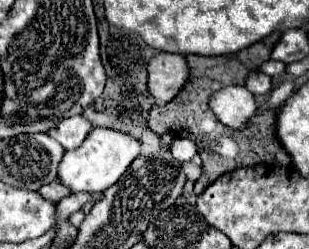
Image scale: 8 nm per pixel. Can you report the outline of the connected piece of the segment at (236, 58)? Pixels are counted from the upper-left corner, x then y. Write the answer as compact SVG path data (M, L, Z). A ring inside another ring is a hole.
M276 32L276 34L264 38L262 42L256 42L254 46L250 46L246 50L240 50L240 52L236 52L232 56L212 56L212 58L194 56L194 54L186 56L188 68L190 68L190 78L188 78L186 88L182 88L176 94L176 98L172 98L170 104L150 110L148 126L156 136L176 134L176 136L192 138L198 144L198 154L202 158L202 176L194 184L194 194L196 196L200 196L206 190L206 186L210 186L222 174L240 168L240 158L238 158L238 150L236 150L238 132L232 132L232 136L230 136L228 128L222 126L220 122L216 122L216 118L214 118L214 114L212 114L212 110L208 106L210 96L214 92L218 92L220 88L226 88L226 86L232 86L232 84L242 86L242 78L246 78L248 72L258 70L262 62L270 60L270 52L272 52L272 46L278 40L278 36L280 34ZM156 114L166 114L166 116L160 116L160 124L156 122L158 120ZM210 118L212 118L212 122L210 122Z

